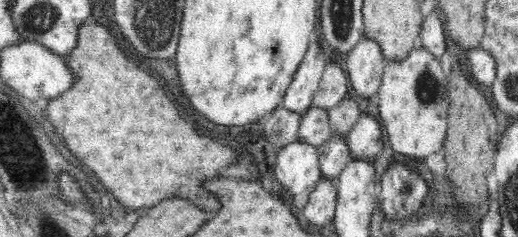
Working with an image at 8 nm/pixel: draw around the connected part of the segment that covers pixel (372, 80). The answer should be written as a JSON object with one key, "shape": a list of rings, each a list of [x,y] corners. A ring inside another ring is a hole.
{"shape":[[[363,38],[346,55],[346,68],[352,88],[358,94],[376,94],[382,83],[384,67],[388,64],[376,40]]]}

